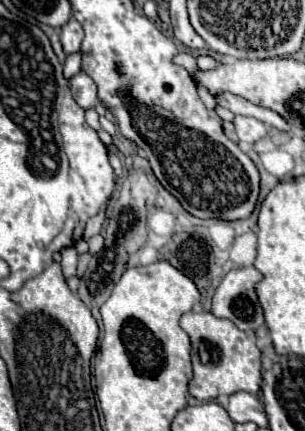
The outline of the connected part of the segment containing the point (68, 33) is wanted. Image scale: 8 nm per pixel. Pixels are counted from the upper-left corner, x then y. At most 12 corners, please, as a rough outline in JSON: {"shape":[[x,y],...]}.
{"shape":[[75,18],[61,28],[65,54],[77,52],[83,40]]}

